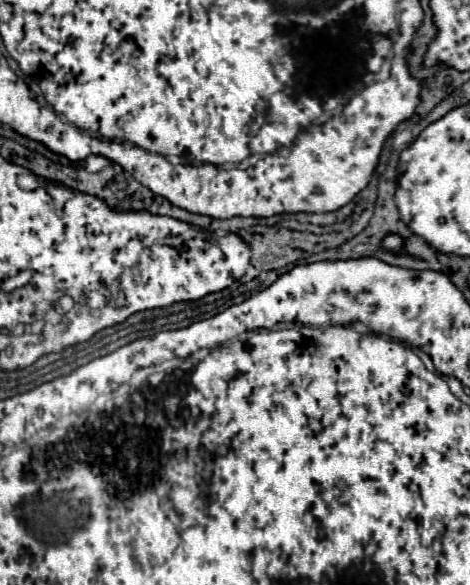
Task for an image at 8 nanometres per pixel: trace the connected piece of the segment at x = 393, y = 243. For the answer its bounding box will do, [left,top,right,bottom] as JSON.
[381,234,405,254]

